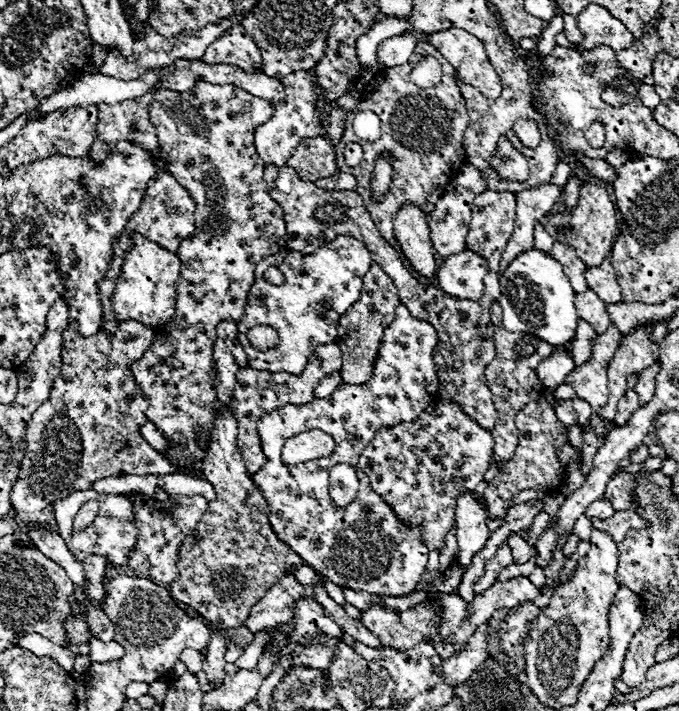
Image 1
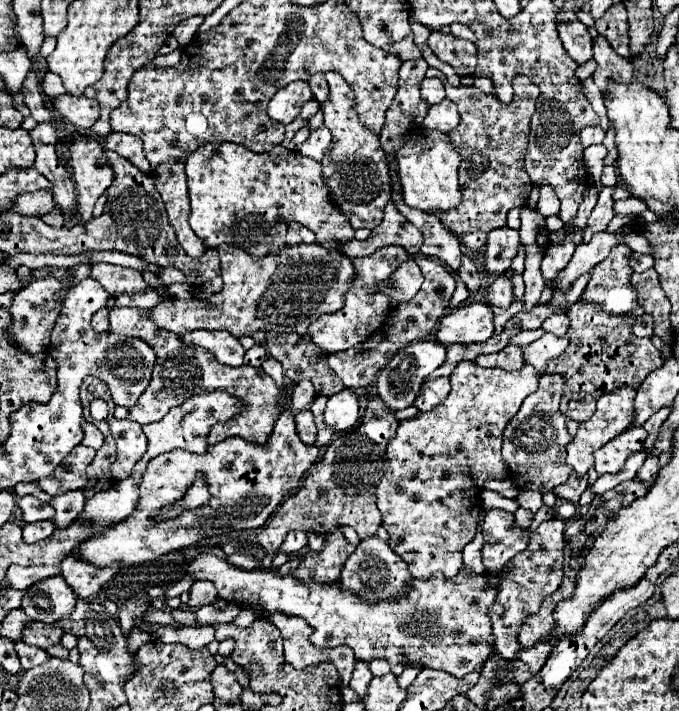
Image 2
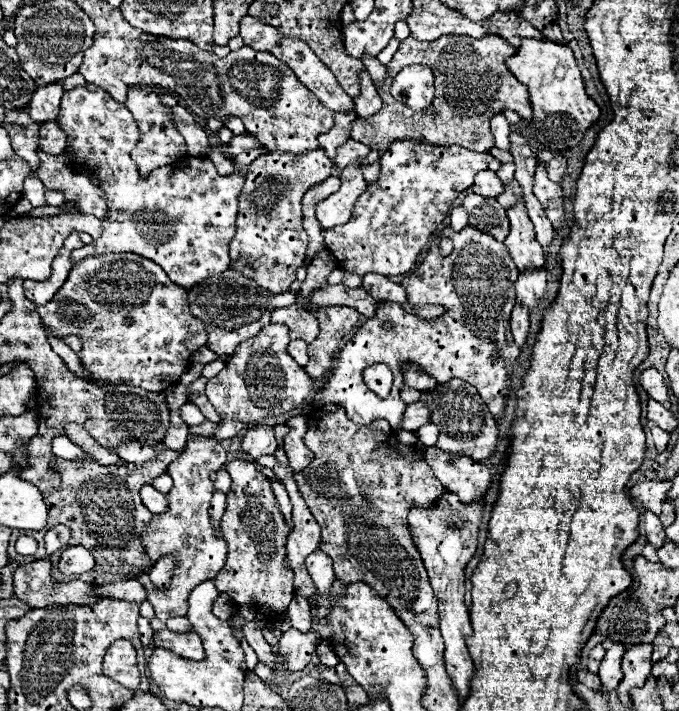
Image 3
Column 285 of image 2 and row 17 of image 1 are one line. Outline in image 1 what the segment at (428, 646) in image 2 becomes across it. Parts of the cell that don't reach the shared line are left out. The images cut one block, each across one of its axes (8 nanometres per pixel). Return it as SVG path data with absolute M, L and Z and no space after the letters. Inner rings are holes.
M590 4L576 16L578 28L586 34L584 48L594 48L598 44L606 44L612 50L626 50L632 46L634 36L632 32L616 20L606 8L598 4Z

